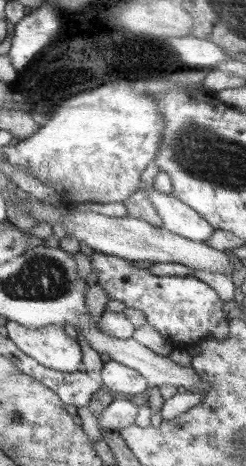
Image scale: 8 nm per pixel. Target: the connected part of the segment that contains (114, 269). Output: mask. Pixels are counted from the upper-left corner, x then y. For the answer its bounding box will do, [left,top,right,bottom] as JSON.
[90,252,226,350]

